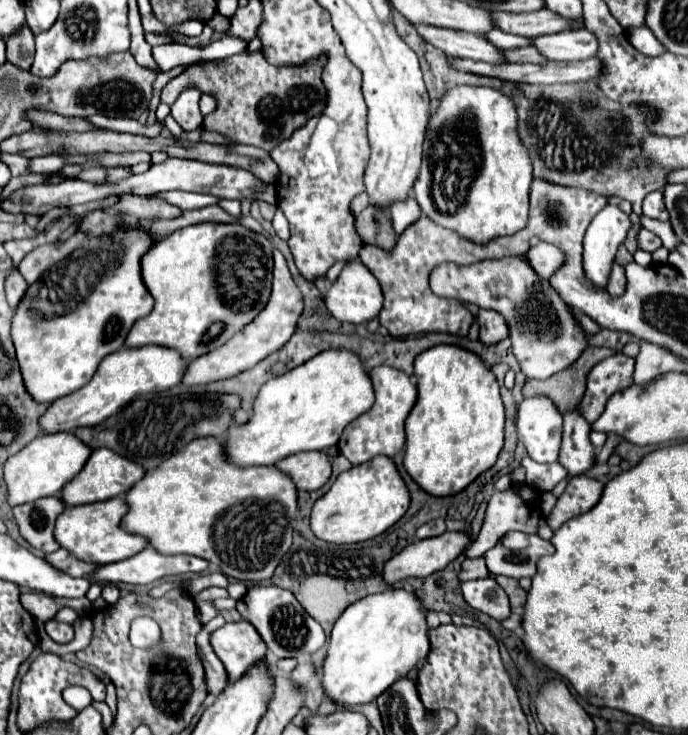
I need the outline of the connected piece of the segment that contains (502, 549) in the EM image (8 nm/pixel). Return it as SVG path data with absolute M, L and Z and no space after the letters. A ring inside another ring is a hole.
M510 532L502 540L522 540L528 542L524 548L508 548L502 542L498 546L490 548L484 554L486 566L490 574L502 574L502 576L512 576L512 578L522 578L522 576L534 576L536 562L552 552L552 546L548 540L542 540L538 534L524 534L524 532Z

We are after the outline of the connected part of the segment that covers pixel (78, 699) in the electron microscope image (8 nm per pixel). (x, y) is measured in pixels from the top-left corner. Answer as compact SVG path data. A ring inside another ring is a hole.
M70 686L70 688L66 688L62 694L64 694L64 700L66 700L70 706L74 706L76 710L82 710L82 708L86 708L88 704L92 704L90 692L88 692L86 688L82 688L82 686Z

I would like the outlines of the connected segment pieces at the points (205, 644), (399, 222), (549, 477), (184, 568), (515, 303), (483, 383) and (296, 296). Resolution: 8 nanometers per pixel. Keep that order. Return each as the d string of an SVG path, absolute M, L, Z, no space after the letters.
M218 616L214 620L210 620L208 624L202 626L200 634L196 636L196 642L198 642L198 650L200 650L200 656L202 656L202 664L204 664L204 670L206 670L206 684L208 684L208 692L218 696L226 684L228 684L228 674L226 674L226 668L224 664L218 660L218 656L214 654L212 646L210 646L210 634L220 628L224 624L224 618Z
M410 198L410 202L396 202L396 206L390 208L392 228L394 228L396 236L400 236L420 216L422 216L422 210L418 210L418 202L414 202L414 198Z
M524 456L522 466L526 468L526 484L540 492L552 490L560 480L564 480L568 476L566 468L558 462L554 466L542 466L542 464L532 462L528 456Z
M148 546L140 554L114 562L114 564L104 564L96 570L92 576L100 584L124 583L124 584L150 584L158 578L164 576L174 576L174 574L186 574L194 572L200 574L204 572L208 562L198 556L166 556L160 554L156 548Z
M526 256L502 258L496 262L478 262L478 266L442 264L430 274L430 288L438 296L454 296L480 308L498 310L510 330L512 352L526 378L546 380L574 364L588 346L584 330L572 316L570 306L550 286L548 280L534 274Z
M456 346L430 348L414 360L414 376L418 380L418 402L406 420L404 468L410 478L430 496L444 498L462 492L482 472L494 466L504 444L504 406L494 374L472 352Z
M274 250L274 280L272 280L272 294L270 294L266 308L246 328L242 328L238 334L234 334L224 346L208 352L208 354L202 354L200 358L194 358L184 374L182 382L184 384L208 384L208 382L236 376L236 374L256 366L260 360L264 360L272 352L280 350L292 338L302 310L304 310L302 292L294 284L284 256L278 250Z

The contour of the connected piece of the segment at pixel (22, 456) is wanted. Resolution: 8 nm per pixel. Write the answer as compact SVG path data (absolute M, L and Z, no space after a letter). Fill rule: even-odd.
M54 432L54 434L38 436L28 446L24 446L18 454L6 460L4 474L8 484L10 506L34 502L44 496L58 496L62 488L82 470L90 454L92 454L90 446L78 440L72 432Z

